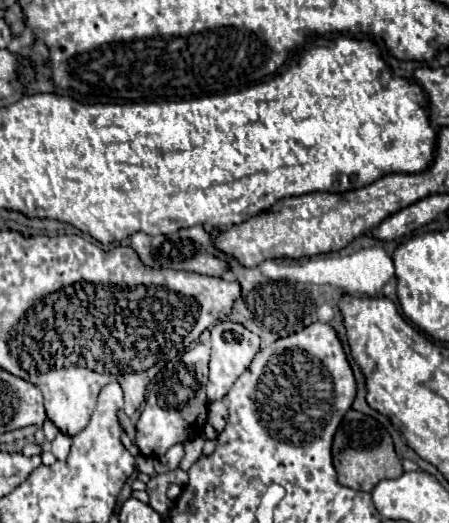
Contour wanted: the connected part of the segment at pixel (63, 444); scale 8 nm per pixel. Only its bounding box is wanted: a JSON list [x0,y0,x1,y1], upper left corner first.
[50,432,72,460]

